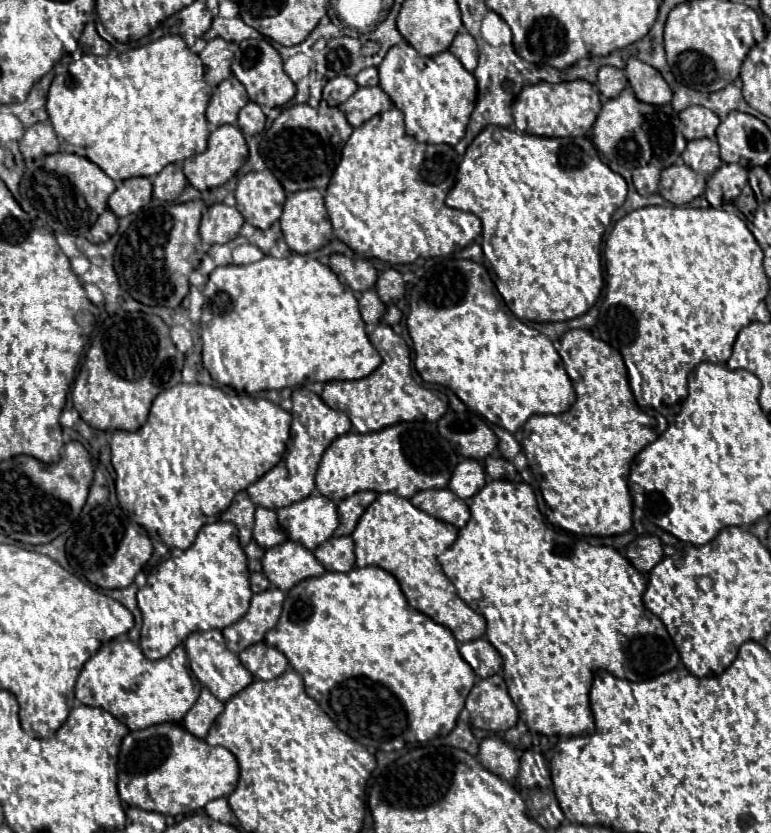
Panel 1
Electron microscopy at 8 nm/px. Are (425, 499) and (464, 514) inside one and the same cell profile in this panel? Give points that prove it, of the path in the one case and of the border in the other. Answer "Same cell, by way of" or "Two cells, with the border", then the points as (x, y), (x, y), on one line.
Same cell, by way of (429, 506), (444, 512), (454, 508)

